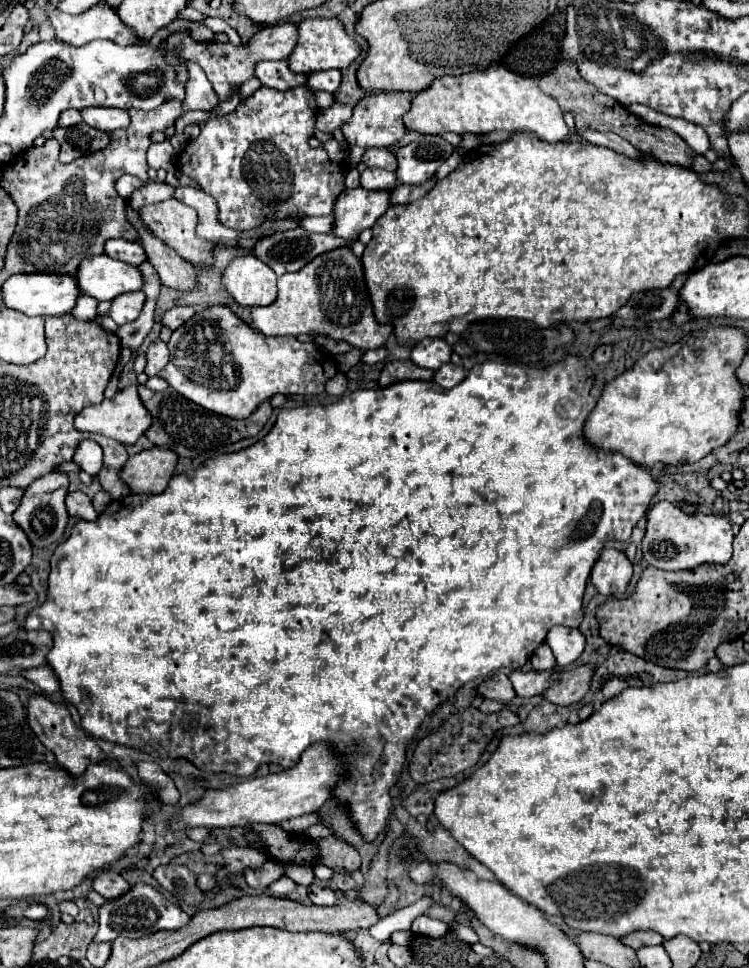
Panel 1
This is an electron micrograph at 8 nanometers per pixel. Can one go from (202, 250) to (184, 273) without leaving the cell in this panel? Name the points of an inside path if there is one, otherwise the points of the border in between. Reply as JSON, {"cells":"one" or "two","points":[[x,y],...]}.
{"cells":"two","points":[[138,213],[141,220],[155,233],[159,240],[162,240],[169,248],[175,250],[183,260],[192,263],[195,267]]}

